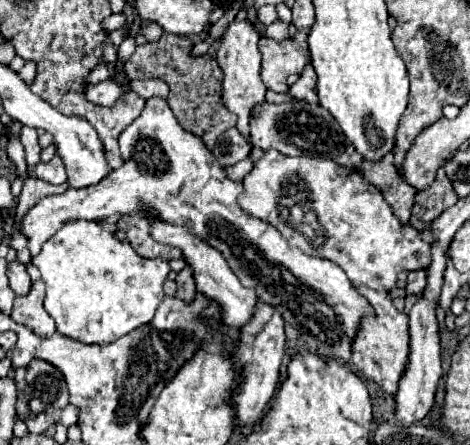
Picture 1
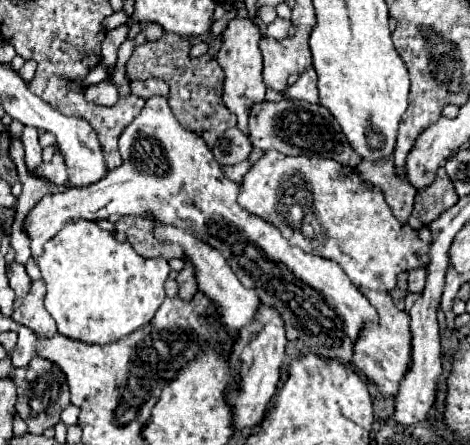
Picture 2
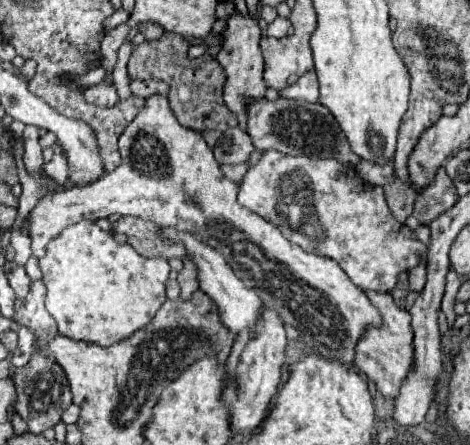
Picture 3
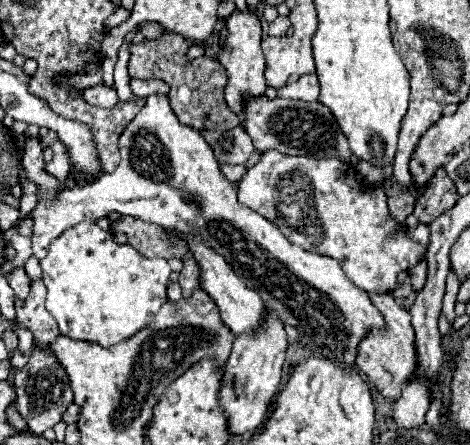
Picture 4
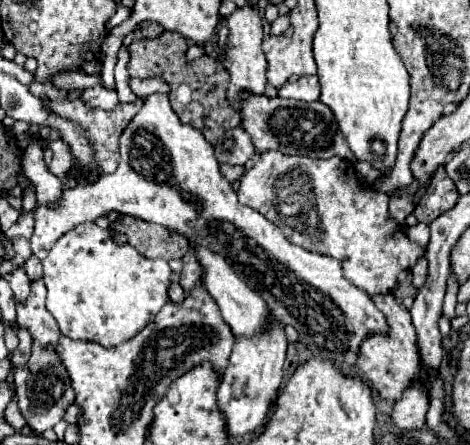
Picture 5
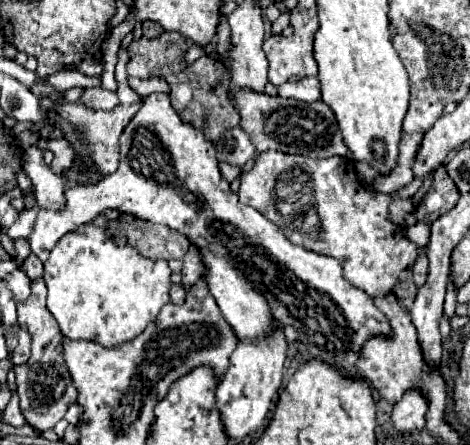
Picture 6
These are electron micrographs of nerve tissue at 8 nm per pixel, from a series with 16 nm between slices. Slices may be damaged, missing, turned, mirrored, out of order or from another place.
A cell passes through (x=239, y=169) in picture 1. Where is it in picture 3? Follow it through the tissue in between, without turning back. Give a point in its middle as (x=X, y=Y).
(x=236, y=173)

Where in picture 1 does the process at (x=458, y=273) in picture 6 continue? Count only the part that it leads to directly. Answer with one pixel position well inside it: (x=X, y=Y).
(x=467, y=248)

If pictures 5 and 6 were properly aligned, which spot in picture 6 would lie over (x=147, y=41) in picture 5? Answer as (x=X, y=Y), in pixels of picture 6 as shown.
(x=147, y=41)

